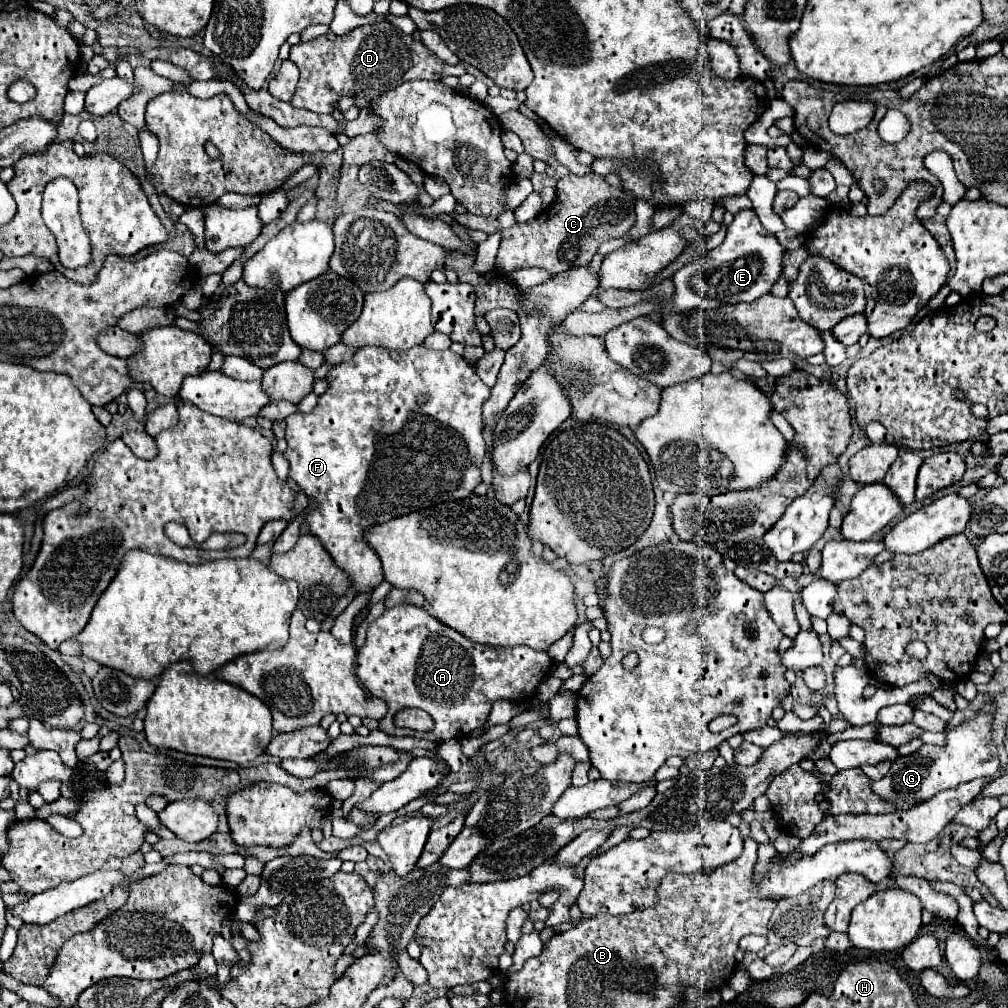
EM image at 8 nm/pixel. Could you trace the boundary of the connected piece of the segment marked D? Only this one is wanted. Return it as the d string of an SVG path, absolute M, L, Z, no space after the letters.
M388 22L360 26L344 36L328 32L310 42L300 42L292 46L290 60L300 68L298 88L290 104L294 104L294 108L326 114L334 112L334 104L342 96L356 96L362 92L368 102L374 102L382 92L408 80L442 80L444 76L462 76L466 72L462 64L446 66L420 40L414 40Z

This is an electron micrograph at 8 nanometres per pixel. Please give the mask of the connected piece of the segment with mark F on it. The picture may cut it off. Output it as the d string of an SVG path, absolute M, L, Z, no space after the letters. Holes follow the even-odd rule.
M418 344L414 348L410 348L408 352L388 352L384 348L360 348L352 360L342 362L338 366L334 366L328 374L326 374L326 382L328 382L328 390L318 398L318 404L312 412L304 414L304 412L294 412L292 416L286 418L286 442L288 448L284 452L284 458L290 464L290 478L302 488L302 492L312 498L318 506L314 510L308 510L304 516L304 522L310 526L310 534L314 534L322 546L330 552L332 560L340 566L346 568L346 572L350 572L350 580L354 580L354 588L358 588L358 594L374 590L376 586L380 586L380 582L384 580L382 576L382 566L380 566L380 558L378 554L364 542L362 538L362 530L374 526L374 524L382 524L388 522L396 516L404 516L416 510L422 510L426 506L434 506L440 502L448 502L448 500L462 500L466 496L472 494L472 490L480 484L480 466L482 466L482 458L486 454L486 444L482 438L482 402L488 400L490 396L490 388L478 378L474 366L470 366L462 356L444 350L444 352L434 352L428 350L424 344ZM426 394L428 402L426 404L418 404L418 396Z

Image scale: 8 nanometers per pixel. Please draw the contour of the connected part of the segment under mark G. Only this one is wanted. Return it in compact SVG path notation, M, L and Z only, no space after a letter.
M986 704L978 716L970 722L964 722L958 728L946 728L948 744L944 748L924 744L920 752L910 754L910 756L900 756L886 774L886 778L878 782L870 782L870 788L882 796L882 800L890 800L898 808L910 808L914 804L926 802L932 796L936 796L942 790L956 788L962 782L970 782L974 778L990 776L1000 770L1000 760L996 754L996 744L992 742L992 714L994 714L994 704Z

